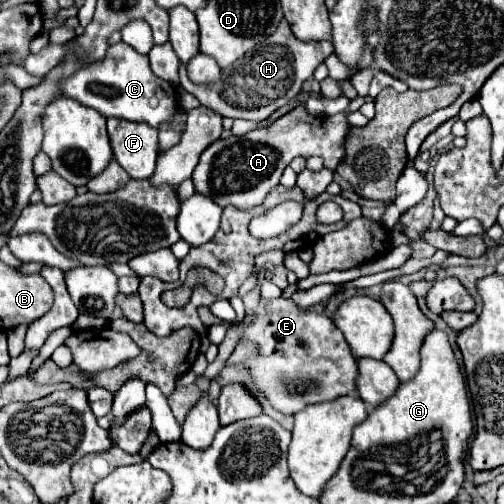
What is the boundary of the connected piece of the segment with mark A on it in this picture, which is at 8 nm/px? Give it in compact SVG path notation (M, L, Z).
M355 97L351 99L349 107L337 115L313 115L305 105L299 105L269 129L249 131L241 137L241 141L239 137L215 141L203 151L201 161L193 171L195 191L209 195L221 207L233 205L239 209L253 209L263 203L265 195L273 187L277 187L285 167L295 157L309 159L317 155L323 159L325 169L335 171L337 165L341 165L345 159L345 137L351 129L347 115L357 111L363 103L365 97Z

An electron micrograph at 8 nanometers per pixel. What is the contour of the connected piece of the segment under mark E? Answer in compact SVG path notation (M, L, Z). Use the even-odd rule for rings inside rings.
M261 297L257 313L241 331L239 341L255 343L259 349L251 361L241 363L241 367L251 371L251 381L245 387L253 397L265 397L283 415L295 415L305 405L357 395L357 359L325 313L303 311L291 299L265 301ZM285 377L289 377L289 389L285 389Z

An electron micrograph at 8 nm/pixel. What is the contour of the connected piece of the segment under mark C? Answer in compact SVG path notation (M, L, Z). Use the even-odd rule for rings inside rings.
M117 43L107 49L105 59L91 63L79 69L75 75L59 81L61 93L77 99L81 105L93 107L105 117L129 119L129 121L145 121L151 127L173 117L177 109L177 97L171 83L159 79L149 65L147 55L139 55L127 43Z

